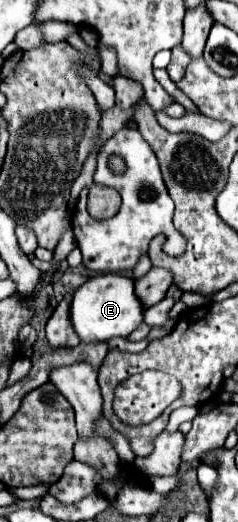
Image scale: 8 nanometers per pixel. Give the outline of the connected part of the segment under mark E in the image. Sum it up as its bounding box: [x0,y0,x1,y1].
[71,274,145,342]

